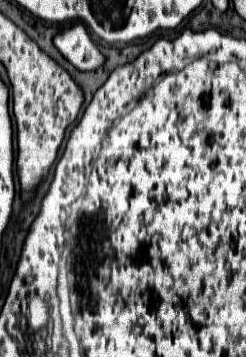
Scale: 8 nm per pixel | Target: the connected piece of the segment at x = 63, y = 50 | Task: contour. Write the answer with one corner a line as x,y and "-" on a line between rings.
74,24
68,30
60,30
54,36
54,46
78,70
96,70
104,64
104,56
90,40
90,34
82,24

